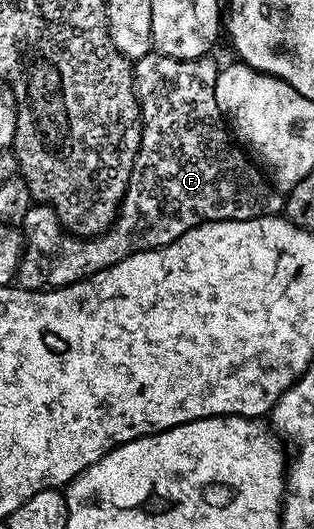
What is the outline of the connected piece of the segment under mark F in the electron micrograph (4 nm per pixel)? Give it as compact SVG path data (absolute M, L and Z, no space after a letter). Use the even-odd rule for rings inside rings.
M211 57L159 62L163 63L148 62L143 65L148 67L143 67L140 71L138 68L134 72L135 93L139 96L139 110L143 116L143 136L135 158L135 170L131 172L127 192L119 207L119 214L115 216L115 222L101 235L80 238L63 228L52 207L32 205L21 224L23 256L19 258L17 276L18 286L24 287L26 291L45 291L87 279L139 251L158 251L177 241L189 229L200 227L202 223L256 219L262 215L277 215L282 212L284 192L248 158L244 148L233 138L224 115L219 112L215 86L221 70L220 64L215 64Z

